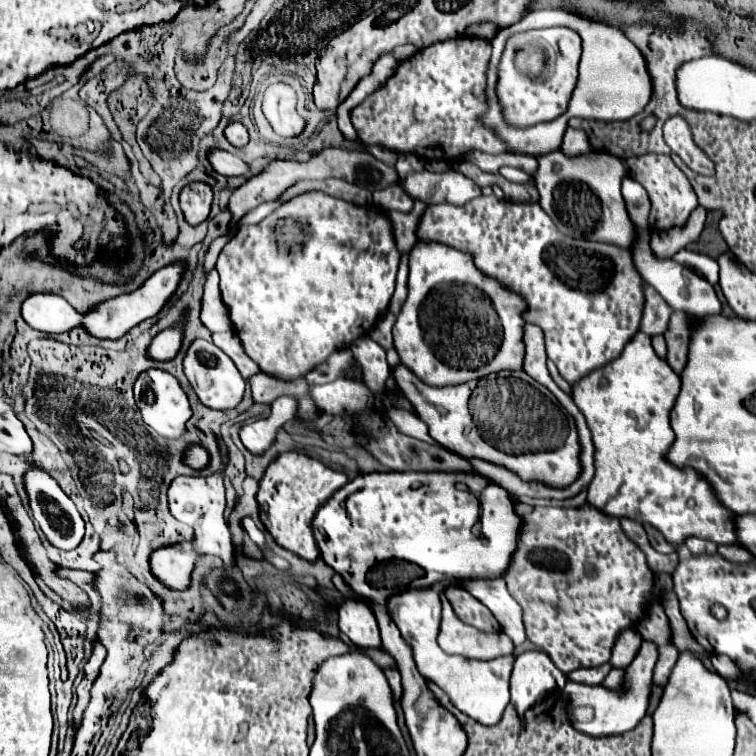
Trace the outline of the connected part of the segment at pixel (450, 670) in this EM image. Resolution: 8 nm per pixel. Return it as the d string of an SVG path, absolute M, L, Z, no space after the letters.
M434 585L422 591L404 591L394 599L388 599L390 617L394 619L406 643L412 647L418 671L428 681L436 683L462 713L466 713L474 721L480 721L482 725L496 725L506 705L510 703L510 675L514 669L516 655L512 653L490 661L474 661L462 655L444 653L436 641L438 619L440 619L440 593L444 591L444 587L446 585Z

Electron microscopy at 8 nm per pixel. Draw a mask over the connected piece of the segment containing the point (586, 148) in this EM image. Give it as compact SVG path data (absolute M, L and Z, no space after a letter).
M568 127L566 133L564 133L564 141L562 141L562 153L568 155L568 157L592 153L592 145L588 141L588 135L582 129Z

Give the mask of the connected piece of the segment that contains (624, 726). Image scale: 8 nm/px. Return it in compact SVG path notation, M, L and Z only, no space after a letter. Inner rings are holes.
M642 641L642 647L636 655L636 659L626 667L622 685L616 689L608 689L604 685L582 685L568 681L564 687L564 693L568 693L570 699L570 721L576 725L576 729L600 737L600 735L612 735L612 733L624 733L634 729L634 725L646 715L650 691L652 691L652 675L658 660L658 649L650 641ZM582 707L582 711L580 711Z

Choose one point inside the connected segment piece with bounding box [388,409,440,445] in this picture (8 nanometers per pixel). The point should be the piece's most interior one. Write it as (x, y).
(408, 423)

